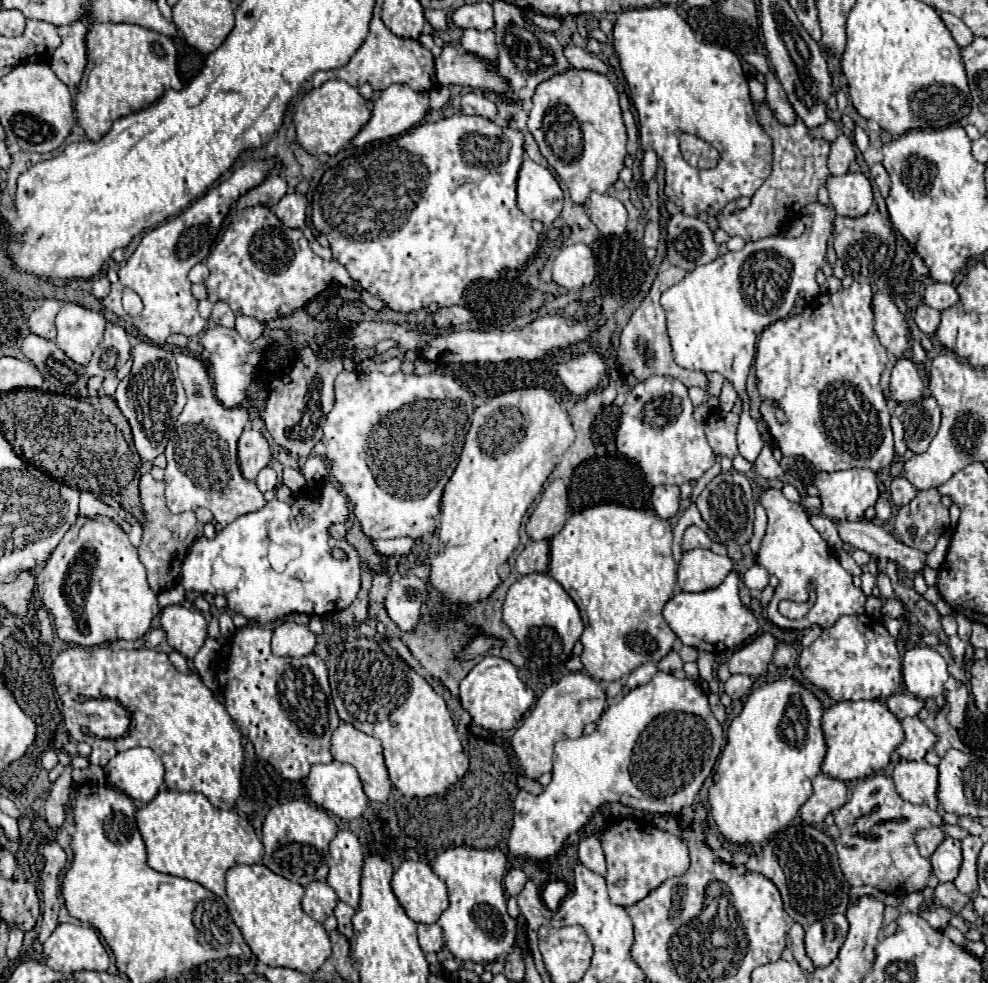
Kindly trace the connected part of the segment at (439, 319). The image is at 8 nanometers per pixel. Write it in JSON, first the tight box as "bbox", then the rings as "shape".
{"bbox":[434,305,472,327],"shape":[[[452,305],[452,307],[442,307],[434,313],[434,323],[438,327],[448,327],[448,325],[460,325],[472,319],[472,311],[462,307],[462,305]]]}

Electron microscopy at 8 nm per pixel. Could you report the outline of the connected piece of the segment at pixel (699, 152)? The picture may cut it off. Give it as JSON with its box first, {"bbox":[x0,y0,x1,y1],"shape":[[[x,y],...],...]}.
{"bbox":[680,133,720,169],"shape":[[[682,133],[680,135],[680,151],[684,159],[698,169],[712,169],[720,161],[720,153],[704,139],[692,135],[692,133]]]}

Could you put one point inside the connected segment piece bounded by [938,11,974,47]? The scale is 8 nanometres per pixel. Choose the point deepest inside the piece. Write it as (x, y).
(962, 35)

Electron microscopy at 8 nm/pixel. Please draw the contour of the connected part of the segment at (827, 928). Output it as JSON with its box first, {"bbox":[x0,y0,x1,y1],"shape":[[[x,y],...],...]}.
{"bbox":[806,915,848,967],"shape":[[[844,915],[814,921],[806,929],[806,953],[816,967],[830,965],[848,933],[848,921]]]}

